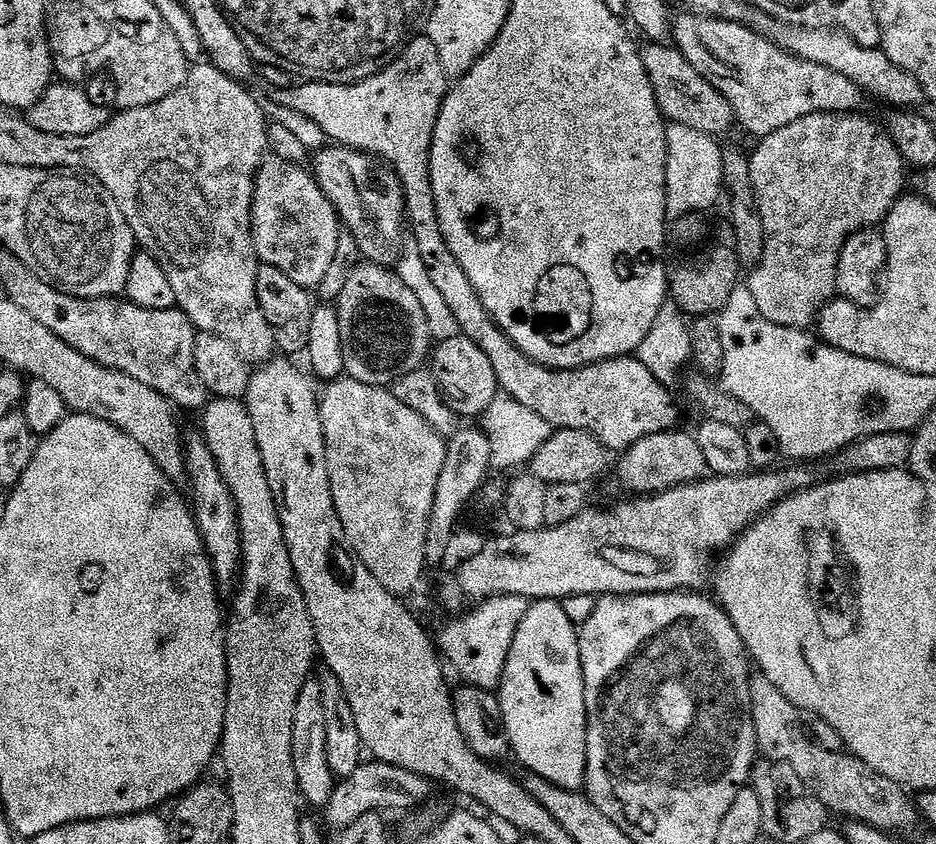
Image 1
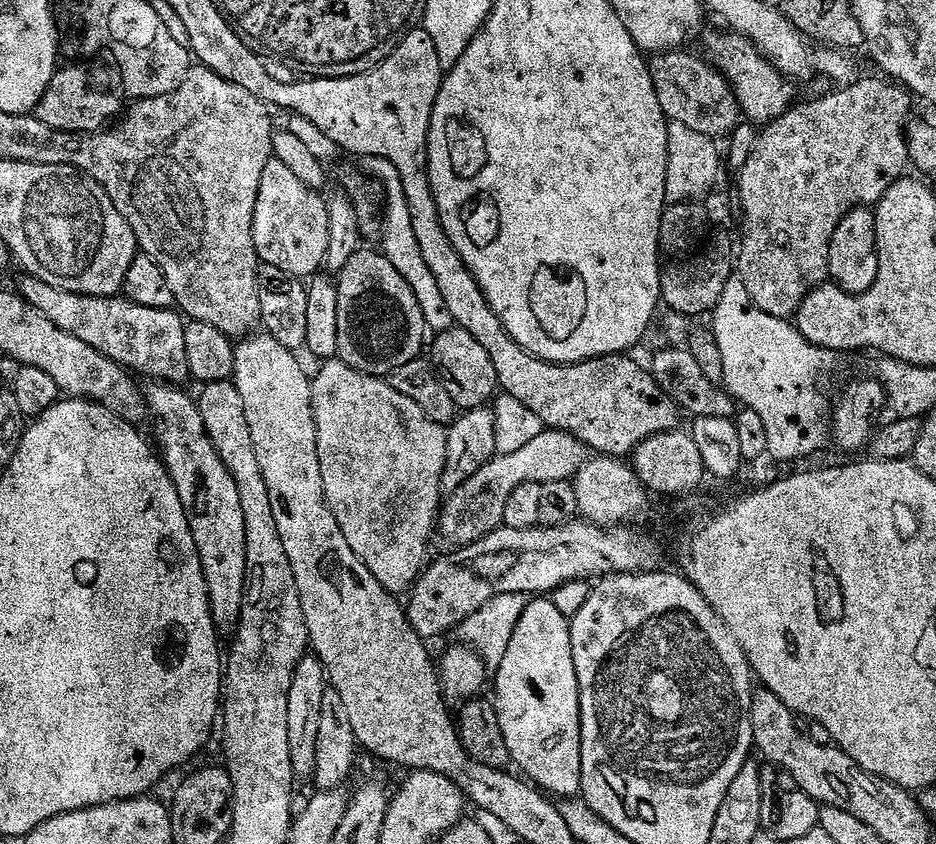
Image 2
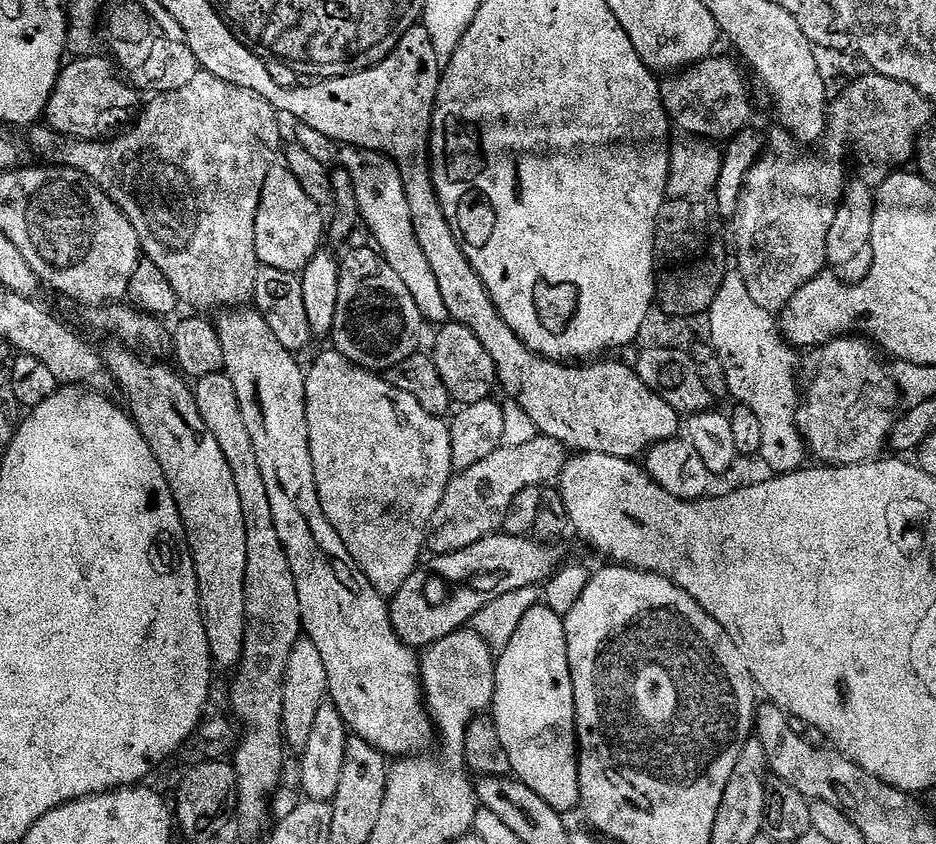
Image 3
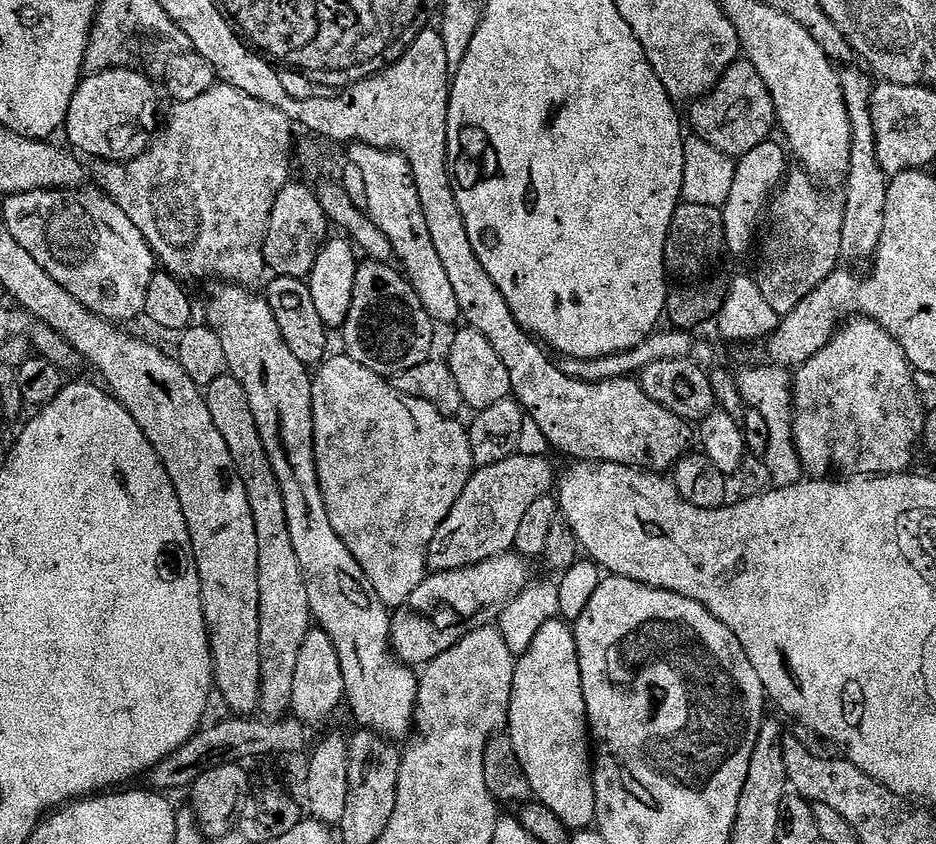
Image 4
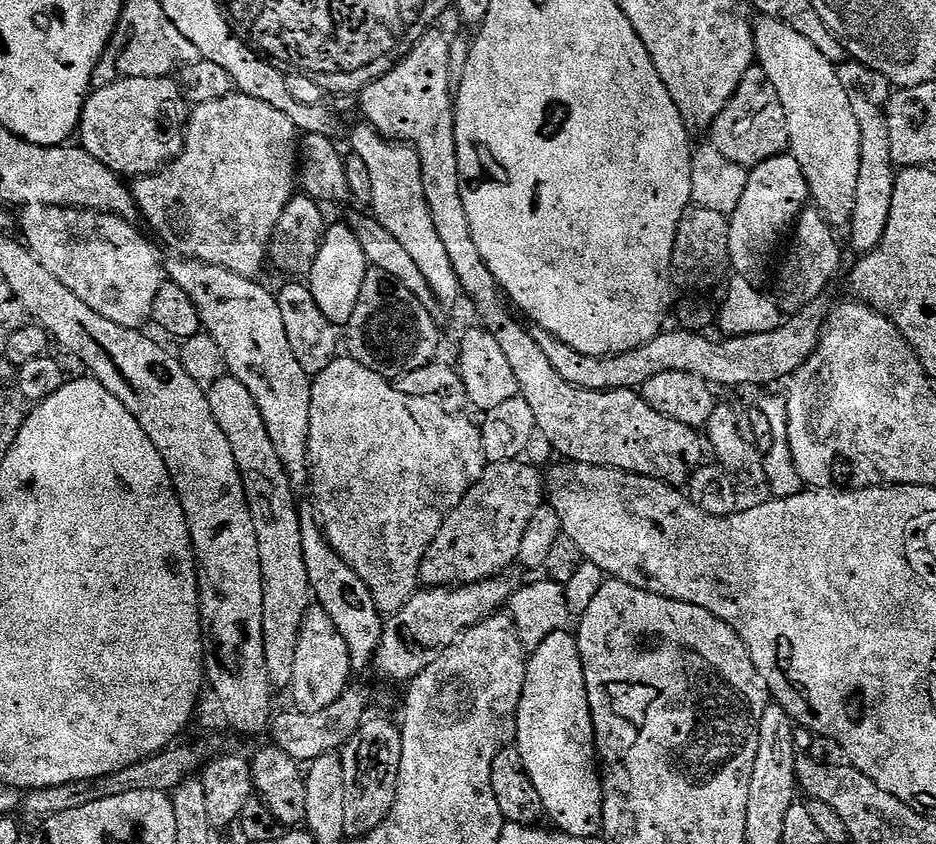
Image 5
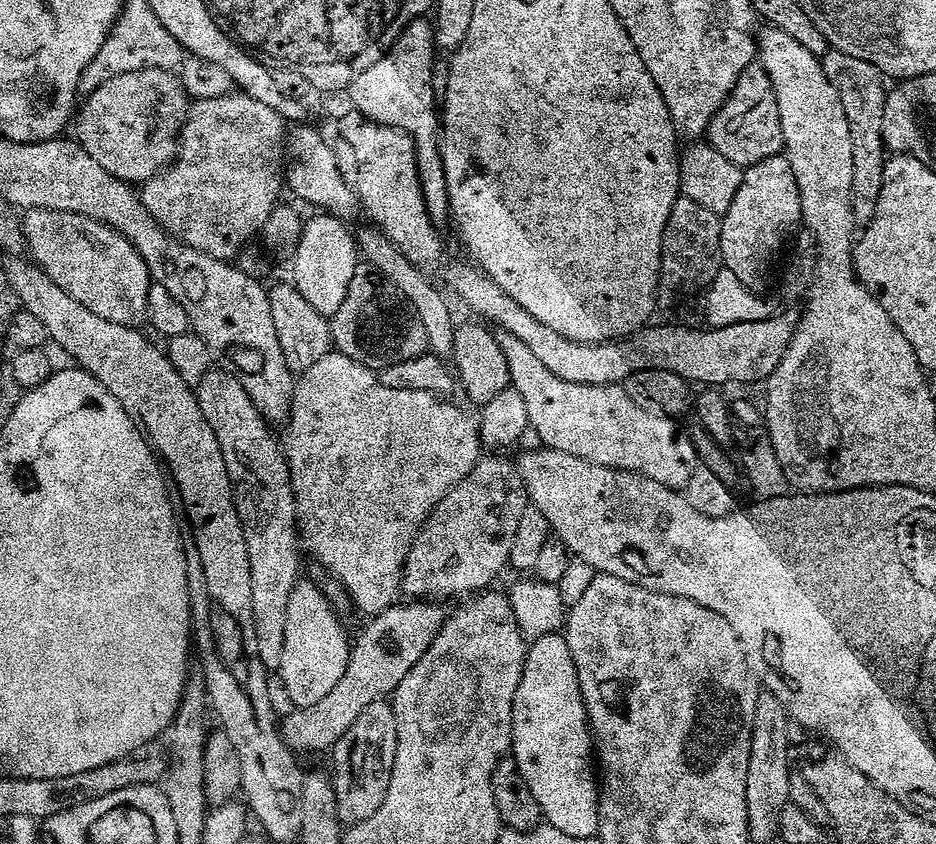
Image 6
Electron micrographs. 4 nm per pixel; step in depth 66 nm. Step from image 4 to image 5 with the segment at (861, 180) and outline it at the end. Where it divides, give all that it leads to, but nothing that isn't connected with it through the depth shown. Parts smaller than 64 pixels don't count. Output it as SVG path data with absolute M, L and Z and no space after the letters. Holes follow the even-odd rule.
M846 60L837 65L837 72L839 74L839 82L842 85L842 90L846 92L846 100L850 103L850 110L854 115L854 120L858 125L859 132L859 160L858 160L858 180L855 182L855 192L852 195L852 202L848 212L849 218L853 220L854 234L856 236L852 240L852 246L858 249L859 253L872 251L875 244L880 241L880 236L884 232L885 215L876 208L872 203L875 202L880 190L880 208L886 210L892 196L892 186L894 182L894 170L890 162L888 154L888 142L886 136L885 120L883 116L884 99L890 94L892 90L891 84L884 75L878 74L876 71L869 70L864 64L859 61Z

